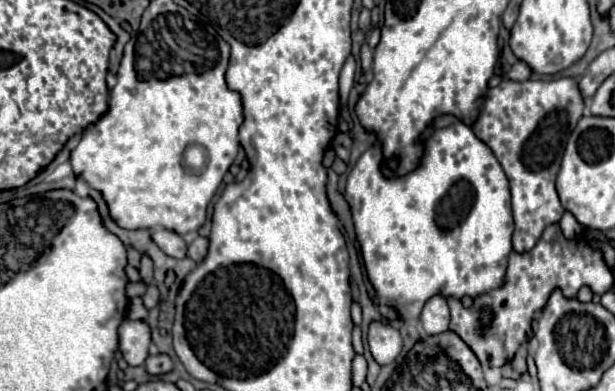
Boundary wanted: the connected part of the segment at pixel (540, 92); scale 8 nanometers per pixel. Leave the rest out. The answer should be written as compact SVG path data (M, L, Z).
M558 77L540 81L528 79L522 83L504 79L498 87L488 89L482 99L472 131L494 151L508 177L516 225L512 245L514 251L524 253L534 247L544 227L558 223L564 215L554 181L568 135L584 115L584 97L582 91L578 91L578 79Z

